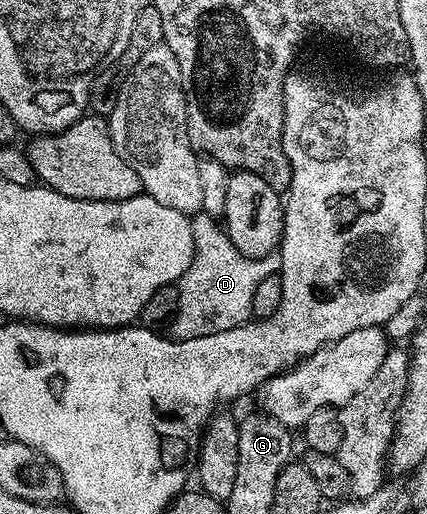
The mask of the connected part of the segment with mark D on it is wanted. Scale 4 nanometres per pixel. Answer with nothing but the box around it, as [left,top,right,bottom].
[172,213,282,340]

